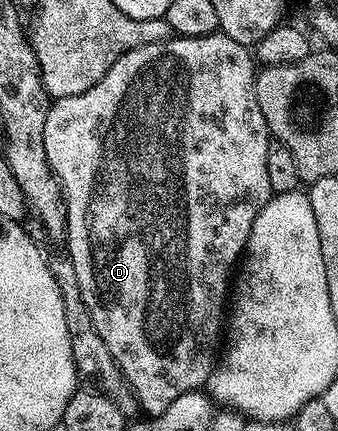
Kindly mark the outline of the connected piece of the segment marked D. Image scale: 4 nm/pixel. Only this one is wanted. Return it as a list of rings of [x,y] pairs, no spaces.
[[[217,31],[205,37],[173,35],[167,41],[126,51],[114,63],[114,67],[110,67],[110,71],[106,71],[106,75],[102,75],[94,87],[90,87],[90,91],[82,95],[55,98],[48,106],[44,132],[46,159],[52,174],[60,181],[60,190],[64,193],[64,202],[68,208],[67,256],[74,267],[74,275],[78,275],[82,303],[86,303],[86,311],[90,311],[90,319],[94,319],[98,335],[102,335],[106,347],[110,347],[110,355],[114,355],[128,384],[135,391],[139,408],[143,412],[145,409],[148,415],[166,411],[166,407],[170,407],[178,395],[195,393],[207,386],[208,377],[218,360],[216,344],[220,337],[222,341],[222,322],[226,317],[226,302],[230,297],[230,278],[234,266],[241,260],[248,245],[254,219],[274,195],[270,178],[266,175],[266,151],[270,134],[262,107],[258,107],[257,72],[258,65],[249,46],[230,39],[225,33]]]

